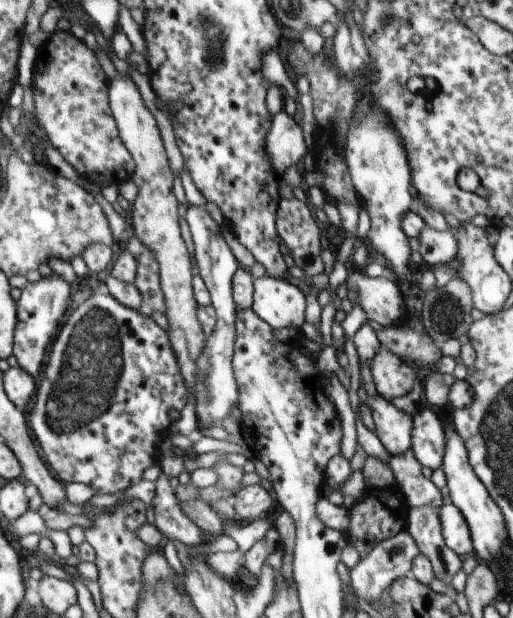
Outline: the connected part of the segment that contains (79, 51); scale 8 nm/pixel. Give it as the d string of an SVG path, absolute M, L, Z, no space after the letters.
M56 30L52 36L36 48L33 67L32 91L35 100L37 120L45 128L51 141L65 160L83 177L100 187L120 184L129 180L135 172L136 162L120 139L116 120L109 102L108 80L96 54L83 40L71 31Z

